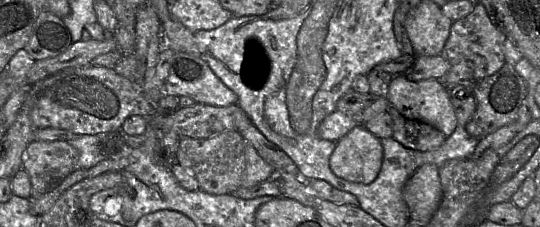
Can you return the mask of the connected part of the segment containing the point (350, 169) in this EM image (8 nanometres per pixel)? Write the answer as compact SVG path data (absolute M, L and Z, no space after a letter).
M357 125L335 142L329 167L343 180L370 184L380 171L382 159L381 139L376 138L364 125Z

